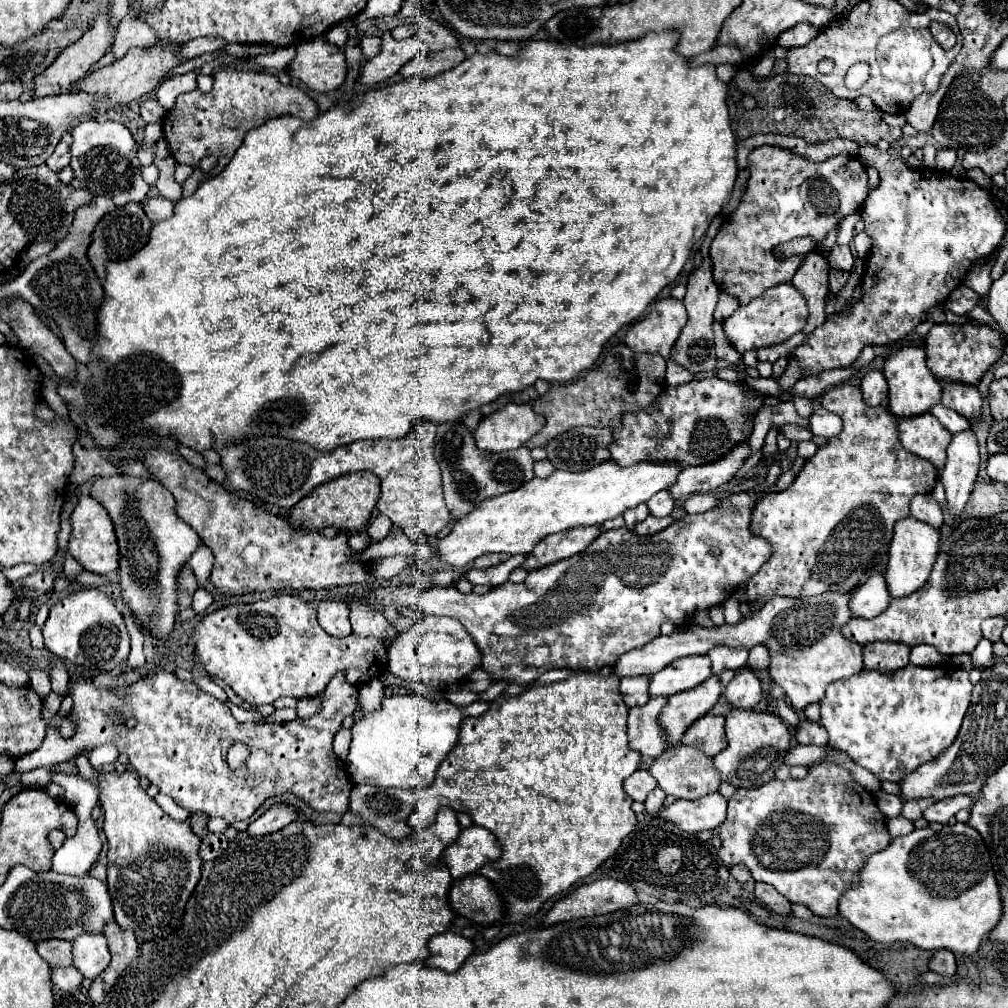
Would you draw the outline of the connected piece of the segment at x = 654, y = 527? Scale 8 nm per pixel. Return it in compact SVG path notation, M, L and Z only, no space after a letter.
M668 515L668 517L664 517L664 519L658 519L658 517L646 517L646 521L642 521L642 523L638 523L636 525L636 533L638 535L654 535L654 533L660 533L662 529L666 529L668 525L672 525L674 523L674 519Z

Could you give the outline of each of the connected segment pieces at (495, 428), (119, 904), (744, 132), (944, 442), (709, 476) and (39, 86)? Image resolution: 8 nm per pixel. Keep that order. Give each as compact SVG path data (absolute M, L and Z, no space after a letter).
M508 403L504 409L484 417L474 431L478 449L500 453L522 447L544 425L544 419L530 405Z
M84 753L74 763L80 777L94 779L100 787L98 801L104 811L104 833L108 839L106 885L116 923L122 929L132 929L138 941L152 941L170 933L180 925L186 901L200 879L200 837L192 831L190 821L174 821L166 815L142 789L134 771L102 773L90 765Z
M774 75L764 81L746 79L744 85L740 85L744 93L752 93L756 99L756 107L752 111L742 111L736 123L736 137L746 139L754 133L776 133L776 135L790 135L800 137L806 143L824 143L834 137L852 139L858 145L874 145L880 139L886 139L890 145L896 145L902 139L900 127L890 127L884 123L882 113L866 113L860 111L852 101L838 99L820 83L816 83L810 77L802 75Z
M932 413L918 415L912 419L898 421L900 443L914 455L928 459L936 469L938 477L942 475L946 463L946 447L952 441L952 433L946 433L938 419Z
M740 443L722 461L698 467L686 467L680 471L676 483L668 489L668 493L674 499L686 499L692 493L710 493L720 485L724 485L726 481L730 481L748 457L750 457L748 443Z
M100 13L90 31L86 31L76 43L72 43L68 49L64 49L56 61L44 71L40 73L36 79L34 79L34 97L46 97L46 95L58 95L58 93L70 93L72 91L72 85L78 83L86 73L88 69L110 49L110 43L114 43L114 31L110 33L110 27L108 27L108 13Z

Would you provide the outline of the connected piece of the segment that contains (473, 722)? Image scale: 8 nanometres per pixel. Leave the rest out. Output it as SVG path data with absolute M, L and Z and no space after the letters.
M574 673L566 681L544 685L544 687L554 687L554 697L508 697L508 699L502 697L502 699L496 699L482 717L464 719L464 723L460 727L458 745L452 749L452 753L440 765L434 785L430 785L426 789L414 790L418 797L418 803L408 819L408 823L412 825L414 831L424 831L426 827L430 827L434 823L440 807L450 807L458 813L462 809L464 813L468 813L472 817L474 825L480 825L496 835L496 839L502 847L502 857L498 861L482 865L480 875L492 883L492 887L496 889L496 895L504 903L504 919L500 923L520 923L522 919L536 915L550 897L554 897L562 891L568 891L576 881L592 875L606 859L610 859L616 853L616 849L622 845L622 839L636 827L636 813L630 809L632 797L626 795L626 791L622 789L622 783L636 771L640 755L628 747L628 737L626 737L628 707L622 701L622 695L618 691L618 677L614 677L614 675L600 677L600 673Z

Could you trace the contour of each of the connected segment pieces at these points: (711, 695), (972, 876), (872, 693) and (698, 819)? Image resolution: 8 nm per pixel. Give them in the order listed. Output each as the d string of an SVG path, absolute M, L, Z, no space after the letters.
M712 675L702 685L676 693L666 701L668 705L662 707L658 719L662 731L668 737L670 747L676 747L682 735L686 733L686 729L714 707L720 693L722 693L722 685L718 681L718 675Z
M954 823L942 829L914 829L910 835L894 839L884 851L872 853L860 869L858 883L840 897L838 913L878 943L902 941L928 951L950 949L952 953L970 955L978 951L980 943L988 939L988 933L1000 921L1002 901L980 833L970 825Z
M906 665L904 669L898 669L892 675L887 675L886 673L870 673L870 671L862 670L858 675L848 677L848 679L842 679L842 681L834 681L834 683L828 685L826 695L820 701L820 705L822 705L822 719L820 719L820 723L824 725L824 729L830 735L830 745L834 745L836 749L848 753L854 759L854 763L858 763L860 767L864 767L870 773L874 773L880 781L898 783L898 781L902 781L902 777L906 777L906 773L912 773L918 765L936 759L946 747L950 747L950 743L954 741L954 737L960 731L960 725L962 725L962 719L964 719L966 711L968 711L970 695L972 695L972 683L969 679L968 671L962 669L962 667L954 667L954 665L948 665L948 667L914 667L914 665Z
M710 793L700 799L676 799L672 805L662 807L658 815L644 811L648 819L662 819L676 825L682 831L698 833L704 829L716 829L726 819L726 799L720 793Z

